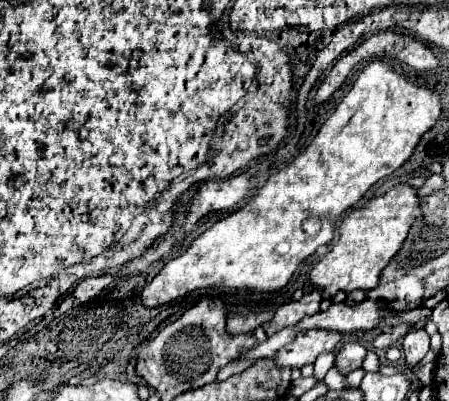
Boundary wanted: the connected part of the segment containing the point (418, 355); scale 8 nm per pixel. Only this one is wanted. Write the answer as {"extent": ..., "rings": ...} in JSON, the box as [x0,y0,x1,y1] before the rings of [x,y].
{"extent":[402,329,430,367],"rings":[[[424,329],[408,333],[402,341],[402,351],[404,351],[404,359],[408,367],[418,365],[430,351],[430,335]]]}

